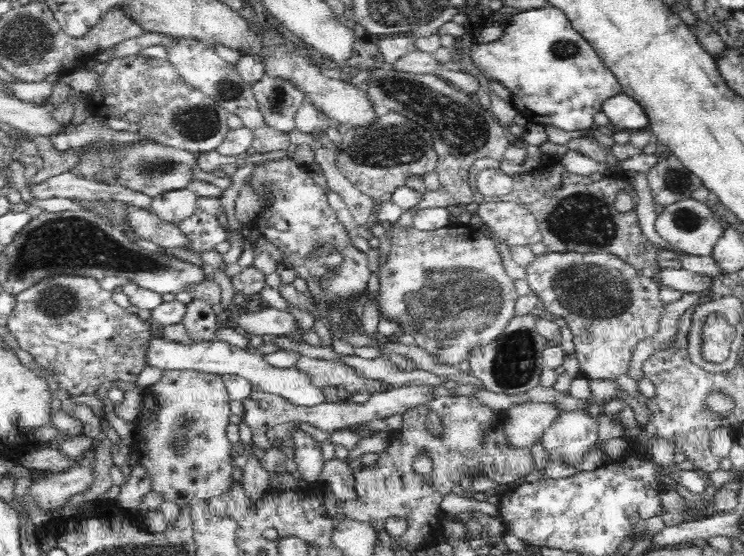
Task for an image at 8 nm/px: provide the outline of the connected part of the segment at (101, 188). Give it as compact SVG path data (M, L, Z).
M70 171L48 178L40 184L30 186L33 200L46 198L109 199L114 198L127 202L131 206L153 212L152 197L134 192L118 184L102 184L80 178Z

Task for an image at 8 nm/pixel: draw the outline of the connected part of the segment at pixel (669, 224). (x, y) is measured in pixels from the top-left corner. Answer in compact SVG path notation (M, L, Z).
M693 197L674 201L665 206L654 220L654 228L679 254L698 256L698 258L712 257L716 242L724 234L720 216L714 214L704 202Z

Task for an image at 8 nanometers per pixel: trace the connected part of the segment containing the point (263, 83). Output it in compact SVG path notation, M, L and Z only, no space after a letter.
M263 76L252 86L255 99L266 124L282 134L289 135L295 128L295 118L306 98L287 80Z

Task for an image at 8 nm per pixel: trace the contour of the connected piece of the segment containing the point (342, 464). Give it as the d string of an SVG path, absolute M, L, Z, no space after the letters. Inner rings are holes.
M338 458L324 461L320 480L334 491L336 498L353 501L356 498L356 477L347 462Z

